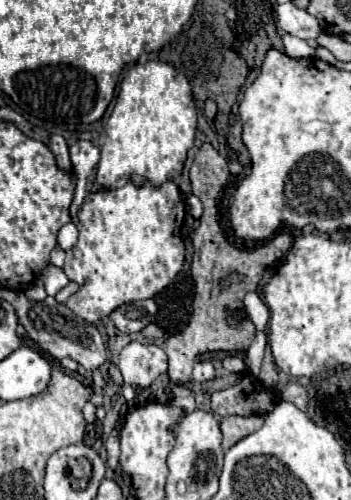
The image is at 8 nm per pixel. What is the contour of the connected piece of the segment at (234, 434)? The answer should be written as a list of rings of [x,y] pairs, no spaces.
[[[250,414],[250,416],[226,416],[220,422],[222,428],[222,448],[228,450],[232,448],[238,440],[248,436],[250,432],[256,432],[262,426],[262,416],[260,414]]]

